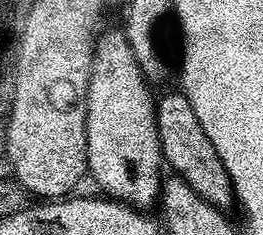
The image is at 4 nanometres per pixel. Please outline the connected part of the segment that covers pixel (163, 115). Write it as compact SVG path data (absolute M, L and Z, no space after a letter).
M179 90L168 91L155 100L156 124L160 138L160 154L163 162L172 166L171 170L184 179L192 189L206 201L218 208L228 209L234 203L232 179L226 173L226 165L218 157L210 137L202 129L194 105Z

